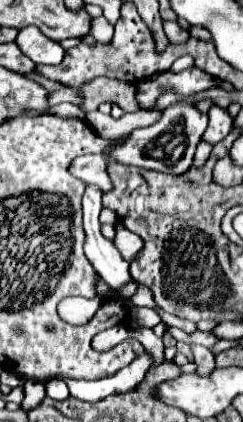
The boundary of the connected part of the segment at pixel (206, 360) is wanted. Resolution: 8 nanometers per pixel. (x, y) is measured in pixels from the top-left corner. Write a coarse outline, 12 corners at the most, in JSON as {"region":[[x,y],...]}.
{"region":[[193,346],[197,374],[215,370],[215,356],[201,346]]}

